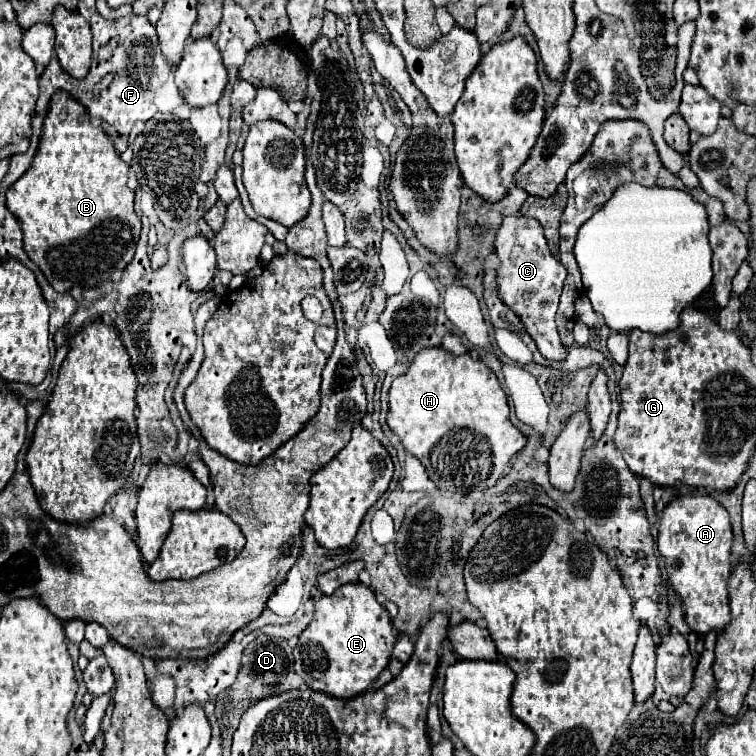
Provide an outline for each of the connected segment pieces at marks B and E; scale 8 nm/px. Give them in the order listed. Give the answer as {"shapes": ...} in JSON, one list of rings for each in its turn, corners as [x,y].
{"shapes":[[[[55,92],[43,122],[35,160],[27,174],[7,190],[5,202],[21,224],[27,256],[39,266],[57,292],[69,292],[73,286],[85,290],[95,288],[111,280],[117,270],[123,270],[133,260],[141,234],[141,220],[133,210],[135,194],[127,188],[127,172],[129,166],[115,152],[111,138],[101,128],[91,126],[85,108],[67,92]]],[[[361,582],[343,584],[341,588],[335,590],[335,594],[323,596],[315,604],[315,618],[305,628],[305,632],[299,636],[299,644],[293,650],[295,672],[305,680],[305,684],[311,690],[319,690],[319,692],[325,692],[333,698],[343,698],[343,700],[355,698],[357,694],[365,694],[369,690],[371,682],[377,680],[377,676],[387,668],[395,640],[397,640],[397,636],[393,632],[391,616],[377,602],[375,592],[371,592]]]]}

